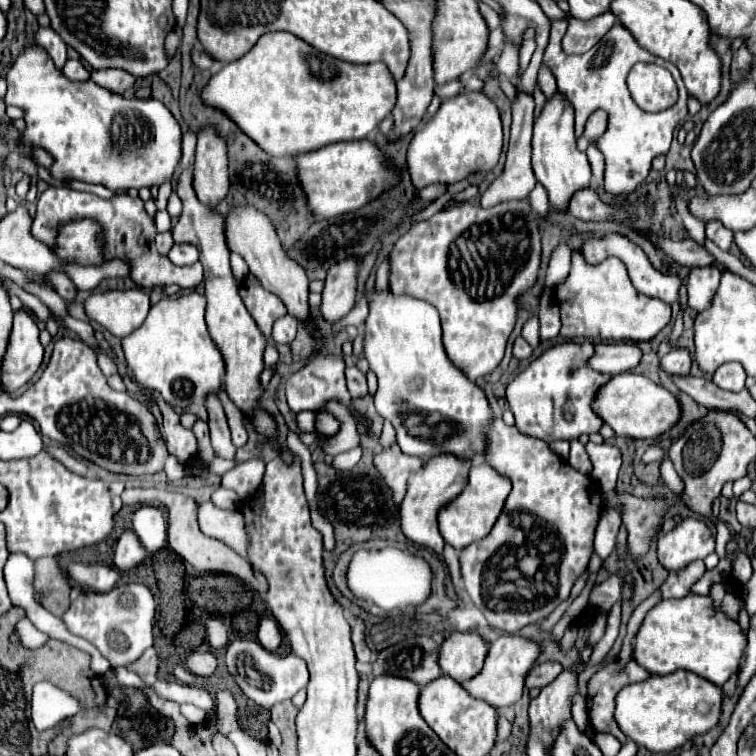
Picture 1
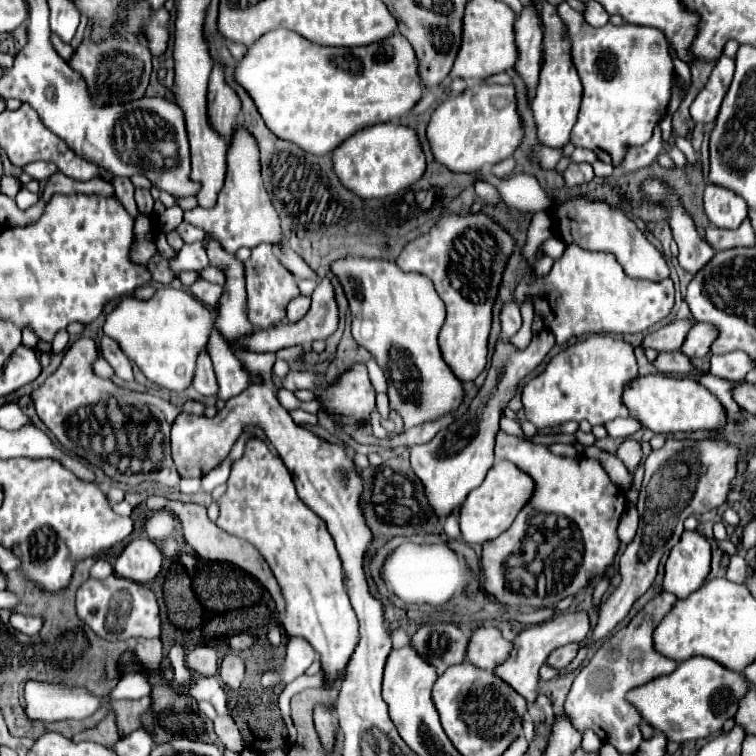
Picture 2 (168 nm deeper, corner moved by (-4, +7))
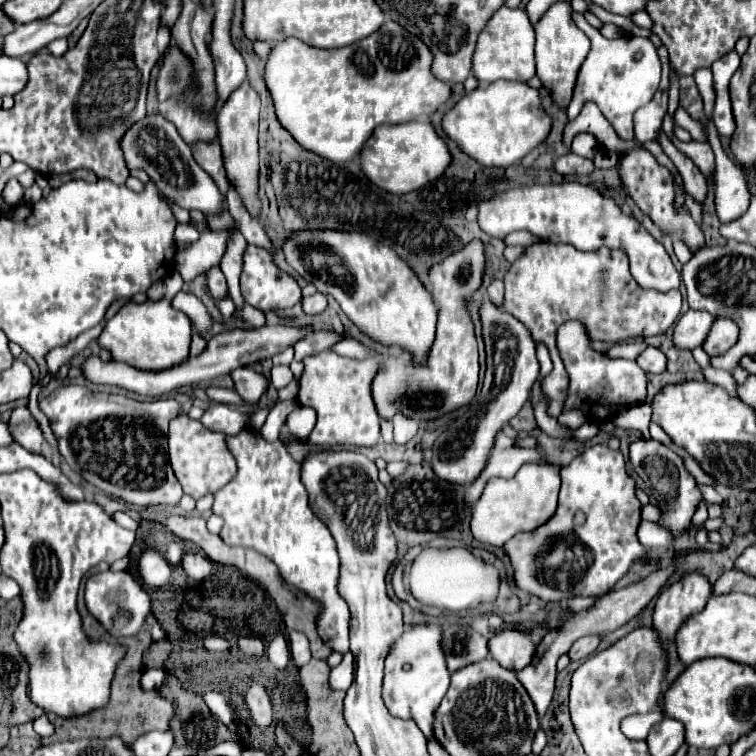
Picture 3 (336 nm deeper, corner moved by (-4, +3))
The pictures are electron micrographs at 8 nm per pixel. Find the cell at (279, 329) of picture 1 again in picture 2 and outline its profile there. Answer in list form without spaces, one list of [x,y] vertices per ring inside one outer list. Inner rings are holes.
[[[298,295],[288,305],[288,321],[300,321],[308,313],[308,309],[310,309],[310,297]]]

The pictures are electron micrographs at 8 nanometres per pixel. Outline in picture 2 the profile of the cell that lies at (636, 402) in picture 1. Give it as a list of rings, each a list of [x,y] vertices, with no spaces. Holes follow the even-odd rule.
[[[646,375],[632,381],[624,391],[624,405],[642,421],[642,425],[654,433],[686,433],[686,431],[710,431],[720,435],[728,423],[726,407],[704,385],[692,377],[668,377]]]

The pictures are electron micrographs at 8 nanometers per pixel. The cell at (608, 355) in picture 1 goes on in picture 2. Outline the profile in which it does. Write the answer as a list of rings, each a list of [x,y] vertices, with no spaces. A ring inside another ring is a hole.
[[[676,319],[664,325],[662,329],[646,335],[642,347],[652,347],[656,351],[678,351],[692,325],[694,325],[692,319]]]

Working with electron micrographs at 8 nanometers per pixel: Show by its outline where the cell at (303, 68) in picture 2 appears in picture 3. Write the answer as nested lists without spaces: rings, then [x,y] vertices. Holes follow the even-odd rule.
[[[388,19],[382,29],[378,29],[378,33],[372,33],[370,37],[342,49],[324,51],[310,47],[294,37],[286,37],[284,41],[274,43],[264,67],[264,83],[274,101],[280,125],[304,149],[310,149],[328,161],[342,163],[352,161],[360,153],[376,125],[406,123],[416,117],[428,117],[450,97],[450,87],[430,73],[430,65],[432,53],[428,47],[398,23]]]

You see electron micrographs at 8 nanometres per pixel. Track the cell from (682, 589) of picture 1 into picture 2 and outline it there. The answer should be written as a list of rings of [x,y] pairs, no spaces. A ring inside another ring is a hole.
[[[660,593],[650,603],[646,603],[644,609],[626,627],[604,641],[604,645],[594,653],[588,665],[580,669],[570,687],[570,693],[566,695],[564,713],[570,717],[570,721],[574,721],[574,729],[578,729],[580,733],[592,729],[602,743],[614,745],[620,755],[634,755],[642,743],[642,733],[638,729],[642,717],[638,709],[630,705],[626,693],[630,689],[646,685],[656,677],[672,673],[678,665],[674,659],[658,653],[652,641],[654,629],[670,613],[674,603],[676,597],[672,593]]]

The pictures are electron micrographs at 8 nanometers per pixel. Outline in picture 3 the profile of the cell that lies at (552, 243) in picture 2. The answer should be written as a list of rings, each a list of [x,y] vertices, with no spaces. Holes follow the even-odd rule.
[[[516,231],[516,233],[510,233],[504,241],[506,241],[506,245],[524,245],[524,247],[528,247],[528,245],[538,243],[540,239],[534,237],[532,233],[528,233],[528,231]]]

